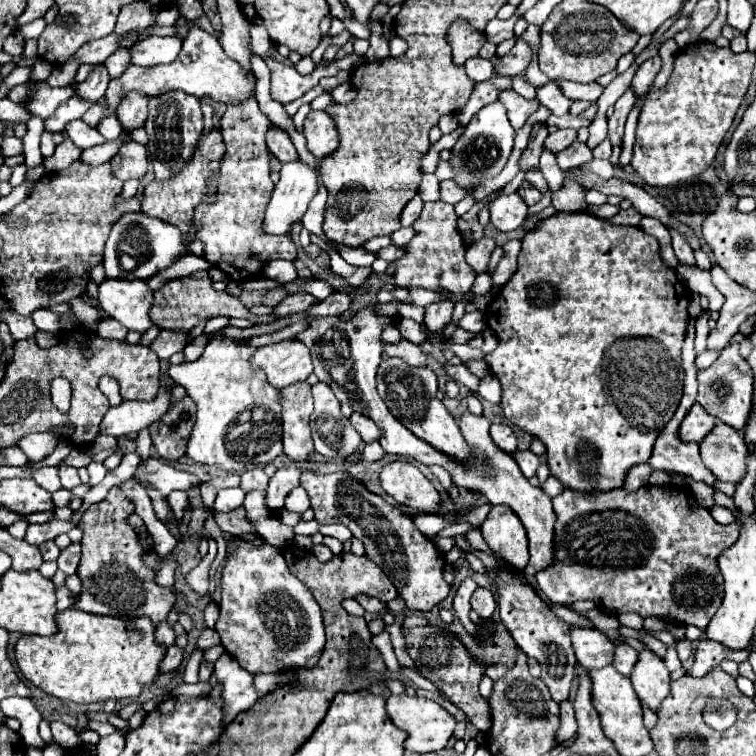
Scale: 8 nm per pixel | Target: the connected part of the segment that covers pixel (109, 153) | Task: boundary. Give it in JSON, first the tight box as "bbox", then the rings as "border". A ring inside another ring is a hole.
{"bbox":[82,131,130,167],"border":[[[122,131],[118,139],[112,139],[112,141],[104,141],[102,145],[96,145],[96,147],[90,147],[82,153],[82,163],[88,163],[92,167],[100,165],[100,163],[106,163],[110,161],[116,153],[118,153],[118,145],[122,145],[122,139],[130,139],[130,131]]]}

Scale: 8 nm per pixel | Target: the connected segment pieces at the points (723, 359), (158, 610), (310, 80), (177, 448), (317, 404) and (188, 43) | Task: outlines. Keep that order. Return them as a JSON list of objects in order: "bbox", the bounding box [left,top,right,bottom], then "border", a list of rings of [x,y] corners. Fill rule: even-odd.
[{"bbox":[696,343,752,431],"border":[[[730,343],[720,357],[704,371],[698,371],[698,397],[696,401],[716,419],[740,431],[744,427],[744,419],[748,419],[748,411],[752,405],[752,369],[740,357],[738,343]]]},{"bbox":[76,489,176,623],"border":[[[112,489],[104,501],[90,505],[80,521],[84,531],[82,539],[82,559],[78,567],[78,577],[82,579],[84,591],[76,601],[76,609],[110,615],[122,619],[148,617],[152,623],[160,623],[168,617],[176,603],[174,587],[160,587],[154,581],[154,571],[144,565],[144,555],[148,549],[140,543],[136,531],[128,525],[128,517],[134,513],[134,503],[120,491]]]},{"bbox":[266,55,356,103],"border":[[[350,55],[342,61],[318,65],[314,69],[314,73],[310,73],[310,75],[300,75],[294,67],[288,67],[288,65],[278,63],[278,61],[266,61],[266,65],[270,67],[270,75],[272,75],[272,79],[270,79],[272,99],[278,103],[290,103],[290,101],[302,97],[308,89],[316,87],[322,77],[336,75],[340,69],[352,67],[354,63],[356,63],[356,55]]]},{"bbox":[148,397,196,461],"border":[[[184,397],[178,403],[174,403],[174,407],[166,411],[166,415],[162,415],[148,427],[152,443],[162,459],[178,461],[180,457],[186,455],[186,445],[194,421],[196,421],[196,405],[190,397]]]},{"bbox":[312,383,362,461],"border":[[[316,383],[312,387],[314,413],[312,413],[312,439],[316,451],[328,459],[346,461],[358,451],[362,437],[350,425],[348,417],[342,417],[340,401],[326,383]]]},{"bbox":[106,27,256,109],"border":[[[192,27],[188,33],[188,39],[182,41],[182,51],[178,53],[178,57],[172,63],[144,67],[144,69],[130,65],[124,71],[124,75],[110,81],[106,99],[108,99],[108,107],[116,109],[120,103],[120,97],[124,97],[128,91],[142,91],[145,95],[152,95],[152,97],[158,97],[168,91],[184,91],[184,93],[196,95],[198,99],[208,97],[218,103],[238,105],[244,99],[252,97],[254,85],[256,85],[254,73],[242,69],[234,59],[230,59],[222,51],[222,47],[214,35],[210,35],[208,31],[204,31],[200,27]]]}]

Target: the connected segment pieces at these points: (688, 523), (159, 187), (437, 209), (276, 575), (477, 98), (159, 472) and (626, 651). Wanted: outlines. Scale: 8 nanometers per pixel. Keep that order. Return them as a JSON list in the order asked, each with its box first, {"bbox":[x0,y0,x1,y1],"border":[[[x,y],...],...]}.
[{"bbox":[536,485,740,631],"border":[[[642,485],[638,491],[634,493],[626,493],[624,489],[612,489],[612,491],[606,491],[606,493],[580,493],[580,491],[574,491],[574,489],[564,489],[560,495],[556,495],[554,499],[554,511],[558,515],[558,521],[556,521],[556,557],[560,559],[558,565],[546,569],[546,571],[540,571],[536,573],[536,583],[538,583],[538,589],[546,595],[546,599],[550,603],[574,603],[574,601],[580,601],[580,599],[590,599],[594,601],[596,605],[600,605],[602,609],[610,611],[612,615],[618,615],[618,613],[638,613],[640,617],[660,617],[664,621],[678,621],[678,623],[684,623],[684,625],[696,625],[698,629],[704,631],[704,627],[710,623],[712,615],[718,611],[722,599],[724,599],[724,579],[718,571],[718,557],[730,547],[736,543],[736,535],[740,535],[740,523],[732,523],[732,525],[720,525],[712,519],[710,511],[702,505],[696,503],[694,495],[682,487],[676,487],[676,485]]]},{"bbox":[142,131,226,243],"border":[[[210,131],[210,135],[202,135],[200,147],[196,149],[194,159],[190,159],[184,165],[184,171],[180,171],[176,177],[168,181],[152,181],[142,199],[142,211],[150,217],[162,219],[164,223],[170,223],[180,229],[182,243],[192,243],[198,227],[194,225],[194,211],[200,203],[214,203],[216,191],[218,191],[218,177],[220,177],[220,161],[226,153],[226,145],[222,141],[220,131]]]},{"bbox":[394,201,476,295],"border":[[[444,201],[424,203],[420,219],[412,225],[416,229],[416,237],[406,245],[406,255],[396,261],[398,269],[394,273],[394,281],[398,287],[424,287],[432,291],[444,287],[446,291],[456,295],[464,295],[472,289],[476,271],[464,261],[466,245],[456,231],[456,223],[458,217],[452,205]]]},{"bbox":[216,539,326,673],"border":[[[236,539],[236,551],[222,573],[222,601],[216,631],[224,649],[248,673],[276,673],[294,667],[314,667],[326,637],[322,611],[308,587],[290,573],[284,555],[272,545],[254,547]]]},{"bbox":[458,79,512,127],"border":[[[490,79],[490,81],[484,81],[484,83],[478,83],[468,99],[468,103],[462,107],[462,111],[458,113],[458,125],[460,127],[466,127],[472,119],[472,115],[476,115],[484,105],[492,103],[498,99],[498,93],[500,89],[512,89],[512,79]]]},{"bbox":[136,459,202,495],"border":[[[148,459],[146,465],[138,467],[136,479],[140,479],[140,481],[148,479],[164,495],[168,495],[172,489],[188,491],[188,489],[202,485],[202,481],[196,475],[190,475],[186,471],[178,471],[160,459]]]},{"bbox":[614,645,638,675],"border":[[[616,645],[616,651],[614,651],[614,667],[616,671],[620,671],[622,675],[630,675],[632,673],[632,667],[636,665],[636,659],[638,659],[638,651],[634,651],[630,645]]]}]

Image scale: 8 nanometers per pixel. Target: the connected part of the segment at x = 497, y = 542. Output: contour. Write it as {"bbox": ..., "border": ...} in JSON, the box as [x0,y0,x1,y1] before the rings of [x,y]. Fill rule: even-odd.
{"bbox":[480,507,528,571],"border":[[[492,507],[480,531],[488,547],[500,553],[516,569],[522,571],[528,565],[528,537],[524,535],[524,527],[510,507]]]}

